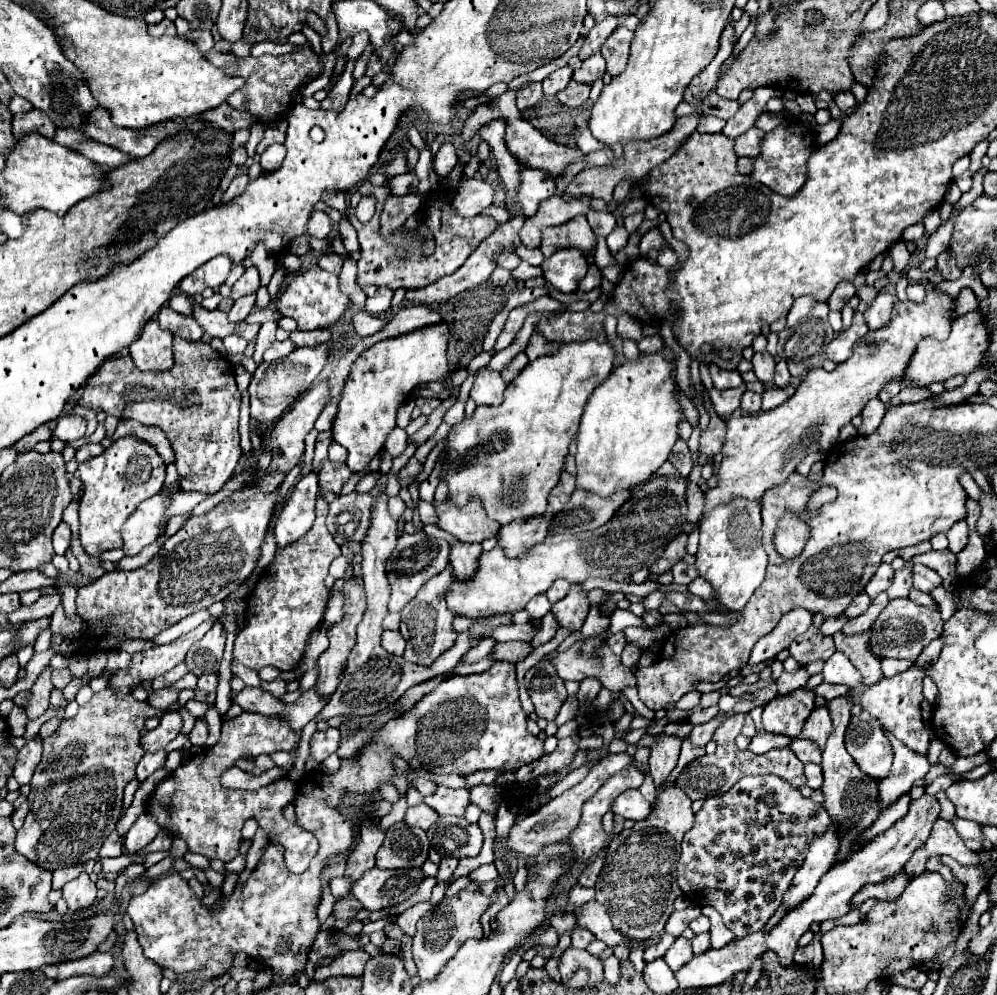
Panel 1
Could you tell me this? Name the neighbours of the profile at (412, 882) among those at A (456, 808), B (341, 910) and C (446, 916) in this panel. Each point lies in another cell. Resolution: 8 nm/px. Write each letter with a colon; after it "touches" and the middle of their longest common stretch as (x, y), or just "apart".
A: apart
B: touches (357, 900)
C: apart

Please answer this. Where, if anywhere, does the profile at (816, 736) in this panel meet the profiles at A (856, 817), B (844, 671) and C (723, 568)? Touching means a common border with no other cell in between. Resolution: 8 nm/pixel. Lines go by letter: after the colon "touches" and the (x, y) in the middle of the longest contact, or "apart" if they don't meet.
A: touches (830, 731)
B: apart
C: apart

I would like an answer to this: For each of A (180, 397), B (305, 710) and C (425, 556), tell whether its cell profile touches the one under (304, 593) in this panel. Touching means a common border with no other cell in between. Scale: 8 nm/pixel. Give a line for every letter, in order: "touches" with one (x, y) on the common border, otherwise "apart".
A: apart
B: apart
C: apart

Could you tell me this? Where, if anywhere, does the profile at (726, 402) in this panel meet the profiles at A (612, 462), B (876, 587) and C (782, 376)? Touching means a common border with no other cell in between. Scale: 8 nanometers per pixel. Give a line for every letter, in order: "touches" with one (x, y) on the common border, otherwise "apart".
A: apart
B: apart
C: apart

